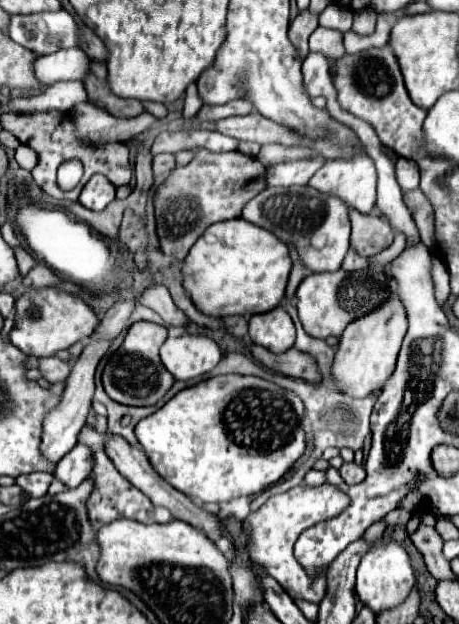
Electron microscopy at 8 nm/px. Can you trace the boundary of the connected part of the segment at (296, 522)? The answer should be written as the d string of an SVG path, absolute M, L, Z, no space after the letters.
M323 483L319 487L299 485L299 487L293 487L285 493L269 497L257 511L249 513L247 519L243 521L245 535L247 535L247 549L249 549L251 559L257 565L263 565L263 569L271 577L275 577L279 581L279 585L293 599L301 597L301 599L319 603L325 595L325 579L323 577L317 579L319 589L313 585L313 579L307 577L303 567L293 557L293 545L295 545L297 537L301 535L301 531L305 531L307 527L311 527L319 521L327 521L327 519L339 515L339 511L343 511L345 507L347 507L347 495L327 483Z

